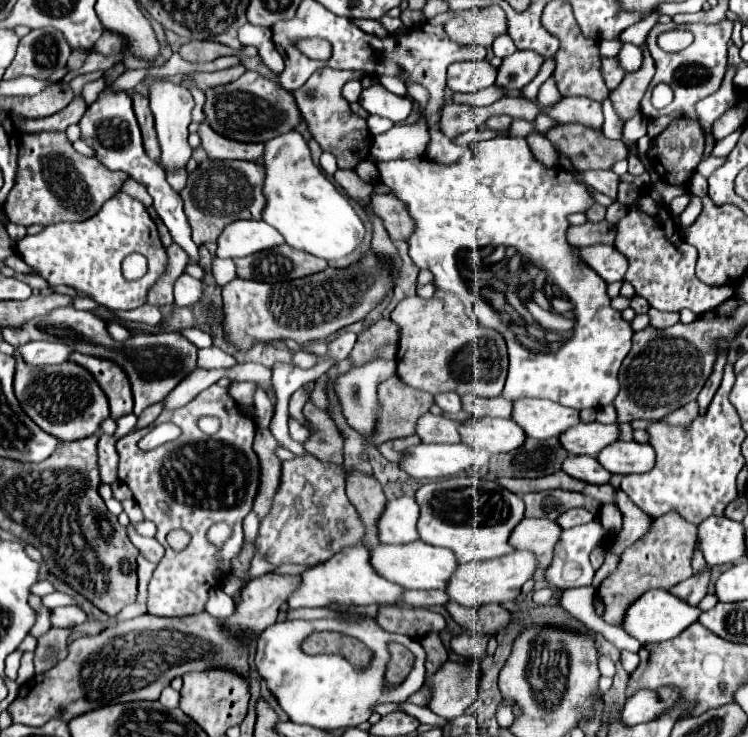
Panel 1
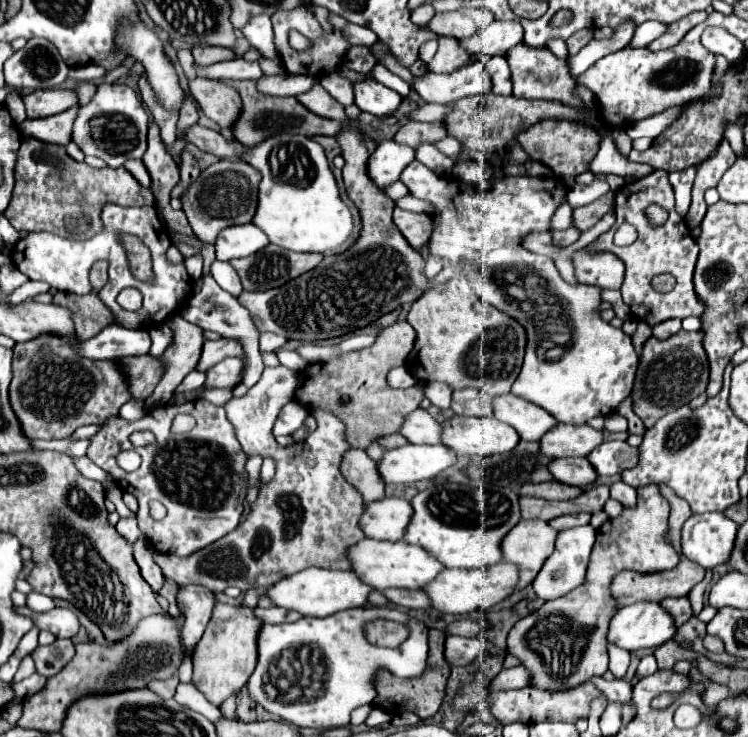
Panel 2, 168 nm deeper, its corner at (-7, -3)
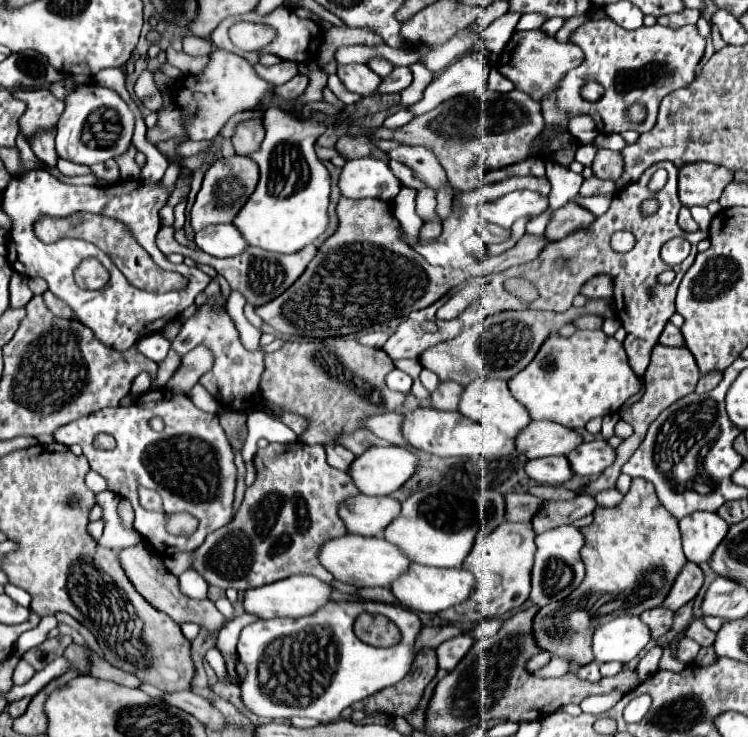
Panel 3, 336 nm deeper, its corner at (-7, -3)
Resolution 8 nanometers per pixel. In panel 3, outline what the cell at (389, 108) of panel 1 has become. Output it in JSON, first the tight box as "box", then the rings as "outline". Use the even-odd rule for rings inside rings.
{"box":[338,65,382,97],"outline":[[[368,65],[338,67],[338,77],[348,91],[360,97],[374,97],[382,83],[382,79]]]}

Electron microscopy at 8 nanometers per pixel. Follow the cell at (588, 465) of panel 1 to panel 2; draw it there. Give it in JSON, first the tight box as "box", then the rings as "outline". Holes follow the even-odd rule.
{"box":[548,457,596,487],"outline":[[[572,457],[572,459],[552,459],[548,463],[548,471],[552,471],[552,477],[566,485],[586,487],[596,481],[594,467],[584,457]]]}

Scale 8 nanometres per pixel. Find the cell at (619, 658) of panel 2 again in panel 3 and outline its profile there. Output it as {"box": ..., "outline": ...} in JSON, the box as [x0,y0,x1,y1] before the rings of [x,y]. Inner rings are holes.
{"box":[580,689,624,713],"outline":[[[614,689],[614,691],[606,693],[606,695],[592,695],[592,697],[586,697],[586,699],[580,703],[580,707],[582,707],[584,713],[606,713],[606,711],[610,711],[610,709],[616,705],[616,701],[618,701],[622,695],[624,695],[624,693],[622,693],[620,689]]]}

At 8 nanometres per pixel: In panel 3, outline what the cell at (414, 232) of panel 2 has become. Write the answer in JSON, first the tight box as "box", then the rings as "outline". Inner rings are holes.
{"box":[420,223,442,241],"outline":[[[424,223],[420,227],[420,241],[430,241],[430,239],[438,239],[438,235],[442,233],[442,223]]]}

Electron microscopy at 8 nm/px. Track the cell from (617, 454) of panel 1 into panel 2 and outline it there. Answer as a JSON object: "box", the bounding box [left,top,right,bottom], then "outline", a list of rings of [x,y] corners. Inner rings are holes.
{"box":[586,441,638,475],"outline":[[[604,441],[596,449],[592,449],[586,459],[598,471],[598,475],[618,475],[638,463],[638,447],[630,447],[626,441]]]}

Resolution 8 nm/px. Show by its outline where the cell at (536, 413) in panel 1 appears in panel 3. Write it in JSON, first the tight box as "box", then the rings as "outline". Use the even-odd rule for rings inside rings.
{"box":[460,379,532,437],"outline":[[[476,379],[470,383],[464,389],[460,413],[474,421],[496,425],[508,437],[516,437],[532,421],[502,379]]]}

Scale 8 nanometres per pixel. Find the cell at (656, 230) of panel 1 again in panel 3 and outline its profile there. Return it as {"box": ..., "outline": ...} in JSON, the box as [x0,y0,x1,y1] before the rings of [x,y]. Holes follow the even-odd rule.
{"box":[484,163,706,375],"outline":[[[658,163],[656,167],[650,167],[636,183],[624,187],[622,191],[618,191],[612,199],[610,209],[598,217],[590,227],[580,229],[560,241],[554,241],[548,245],[548,251],[544,251],[544,255],[540,255],[540,259],[534,259],[532,263],[526,265],[516,265],[504,273],[498,275],[490,275],[484,281],[488,283],[496,283],[496,289],[500,289],[500,309],[522,309],[528,307],[526,303],[518,301],[512,293],[508,293],[504,289],[504,281],[512,279],[512,277],[520,277],[526,279],[530,283],[536,285],[538,289],[538,299],[534,303],[530,303],[532,309],[552,309],[552,311],[566,311],[568,307],[572,307],[572,299],[574,295],[580,291],[582,283],[588,281],[590,277],[594,277],[596,273],[608,273],[614,279],[614,305],[616,305],[616,315],[622,321],[622,327],[626,329],[626,341],[624,341],[624,349],[628,353],[630,365],[634,367],[636,375],[644,375],[648,361],[650,361],[650,351],[656,345],[662,329],[666,327],[666,323],[670,321],[670,317],[676,313],[676,291],[678,285],[684,277],[684,273],[690,269],[690,265],[694,263],[696,257],[696,243],[700,239],[706,237],[704,231],[696,231],[696,233],[686,233],[680,225],[678,225],[678,211],[680,211],[682,203],[678,199],[678,169],[674,167],[674,163]],[[664,167],[668,171],[668,183],[660,193],[650,193],[648,191],[648,179],[652,177],[652,173]],[[646,199],[656,199],[658,201],[658,211],[652,215],[644,215],[642,213],[642,201]],[[620,229],[628,229],[634,233],[636,237],[636,245],[630,253],[616,253],[610,247],[610,237],[614,231]],[[674,237],[684,237],[692,243],[692,251],[688,255],[686,261],[682,261],[676,267],[668,267],[662,257],[660,257],[660,249],[666,241],[674,239]],[[664,269],[674,269],[676,271],[676,279],[672,285],[658,285],[656,283],[656,275],[662,273]]]}

